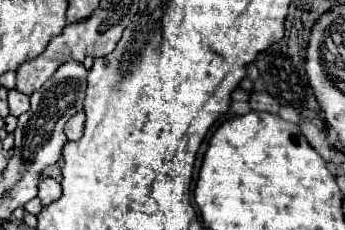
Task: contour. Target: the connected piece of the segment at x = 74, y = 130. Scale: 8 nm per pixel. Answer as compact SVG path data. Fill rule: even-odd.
M75 113L67 125L65 125L65 135L69 141L77 141L83 135L83 123L85 123L85 113Z

